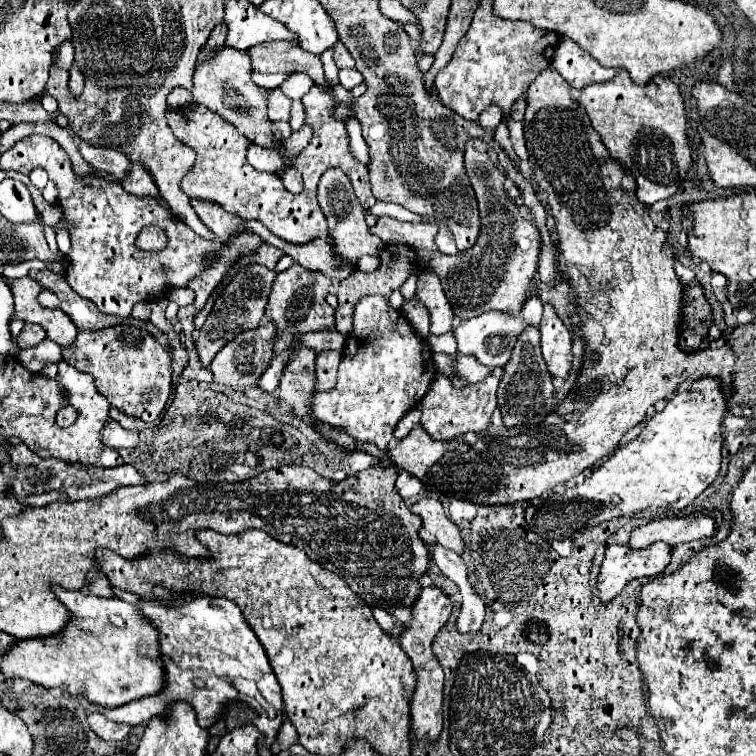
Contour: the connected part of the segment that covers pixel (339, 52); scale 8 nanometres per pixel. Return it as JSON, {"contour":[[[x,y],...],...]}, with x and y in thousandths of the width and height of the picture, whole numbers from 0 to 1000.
{"contour":[[[451,56],[443,58],[443,85],[446,85],[446,90],[470,90],[467,74],[456,63],[456,58],[451,58]]]}

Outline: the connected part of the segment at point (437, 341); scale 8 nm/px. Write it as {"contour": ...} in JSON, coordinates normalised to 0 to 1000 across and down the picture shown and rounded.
{"contour":[[[591,439],[586,444],[565,444],[565,452],[567,452],[567,460],[570,466],[583,466],[583,468],[604,468],[604,455],[602,455],[602,447],[599,447],[599,439]]]}

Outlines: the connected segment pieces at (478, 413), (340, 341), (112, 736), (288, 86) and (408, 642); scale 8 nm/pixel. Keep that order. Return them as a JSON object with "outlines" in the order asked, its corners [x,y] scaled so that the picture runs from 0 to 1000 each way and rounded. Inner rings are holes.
{"outlines":[[[[581,495],[575,500],[575,505],[570,508],[567,519],[560,524],[557,534],[552,533],[552,537],[546,537],[525,561],[520,577],[525,582],[536,579],[557,556],[557,563],[570,574],[570,579],[575,582],[599,582],[599,579],[607,579],[618,571],[628,571],[628,574],[636,574],[639,569],[644,569],[647,558],[649,558],[649,550],[657,540],[657,529],[655,529],[655,516],[657,516],[657,508],[660,503],[655,497],[644,497],[639,505],[634,508],[623,508],[620,513],[615,516],[604,516],[597,511],[597,505],[591,503],[591,497]],[[557,537],[560,537],[560,550],[557,550]]],[[[425,437],[425,439],[409,439],[398,444],[396,450],[403,460],[414,460],[414,466],[433,466],[433,463],[454,463],[456,444],[446,437]]],[[[115,942],[115,955],[120,966],[139,981],[160,981],[171,974],[171,960],[147,955],[134,942]]],[[[390,95],[380,108],[372,111],[372,119],[374,119],[374,124],[377,124],[380,130],[385,130],[385,132],[398,132],[398,130],[409,122],[411,114],[414,114],[414,106],[411,106],[406,98]]],[[[565,775],[557,780],[549,802],[546,802],[546,820],[536,825],[536,833],[528,844],[530,857],[544,870],[549,892],[552,892],[552,910],[544,926],[544,966],[549,979],[560,981],[578,981],[586,963],[586,886],[570,862],[570,849],[581,831],[594,820],[594,812],[599,807],[599,796],[581,775]]]]}

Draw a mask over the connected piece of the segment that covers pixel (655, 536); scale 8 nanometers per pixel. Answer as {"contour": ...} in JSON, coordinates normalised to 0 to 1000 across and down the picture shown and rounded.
{"contour":[[[919,677],[906,685],[877,685],[835,704],[835,725],[856,725],[866,717],[880,717],[888,725],[896,720],[909,720],[917,714],[943,712],[948,698],[948,677]]]}

